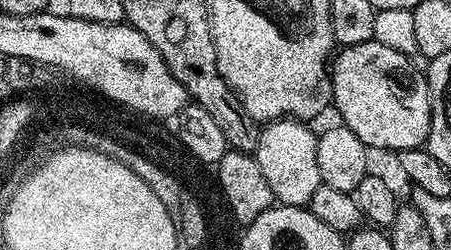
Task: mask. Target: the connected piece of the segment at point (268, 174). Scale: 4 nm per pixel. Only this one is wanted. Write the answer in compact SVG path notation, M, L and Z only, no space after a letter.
M276 119L265 124L258 136L256 158L260 172L268 181L275 200L284 207L306 207L312 201L312 193L323 184L320 168L316 165L318 135L313 126L297 119Z

